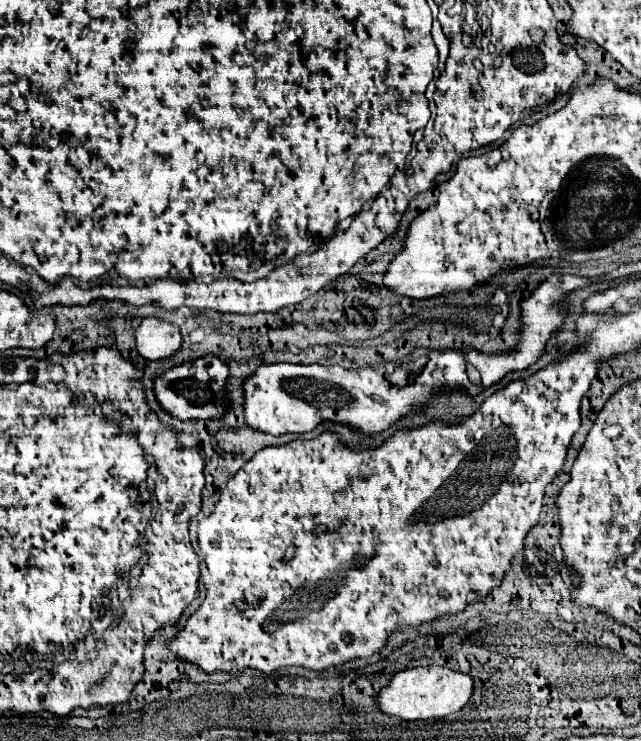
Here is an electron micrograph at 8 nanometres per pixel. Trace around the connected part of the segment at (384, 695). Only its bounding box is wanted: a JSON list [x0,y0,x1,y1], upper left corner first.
[376,667,472,721]

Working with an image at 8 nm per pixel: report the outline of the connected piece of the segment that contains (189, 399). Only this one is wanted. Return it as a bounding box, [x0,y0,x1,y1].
[154,355,228,421]

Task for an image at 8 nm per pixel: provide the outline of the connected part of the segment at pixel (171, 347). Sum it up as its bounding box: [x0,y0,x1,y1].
[136,317,182,361]

